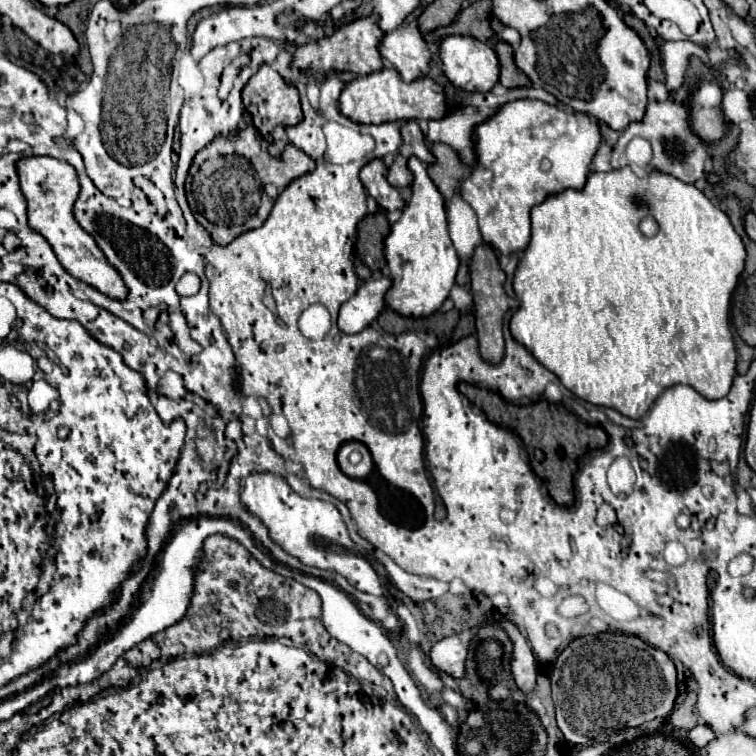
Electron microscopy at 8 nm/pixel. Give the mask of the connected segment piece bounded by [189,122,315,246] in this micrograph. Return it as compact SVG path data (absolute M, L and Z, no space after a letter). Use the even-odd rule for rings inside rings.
M247 122L247 126L235 136L217 136L205 148L211 150L211 156L201 164L197 176L191 182L193 200L201 200L189 202L191 212L219 246L227 246L237 236L259 228L267 220L273 202L283 192L283 188L291 180L315 168L313 158L309 158L293 144L287 144L281 154L271 156L265 148L261 148L261 140L261 134L251 122ZM217 150L245 150L245 156L219 154Z

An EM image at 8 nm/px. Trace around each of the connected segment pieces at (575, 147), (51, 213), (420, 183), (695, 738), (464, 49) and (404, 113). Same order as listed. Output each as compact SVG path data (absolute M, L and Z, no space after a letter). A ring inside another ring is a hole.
M513 100L503 104L493 116L475 126L475 154L479 162L475 164L469 178L461 182L461 198L475 210L479 220L479 230L483 242L491 244L503 254L513 254L525 250L531 238L531 208L541 204L547 196L563 192L567 188L583 190L587 176L591 172L593 156L603 144L601 130L595 118L587 114L571 114L559 110L553 104L541 100Z
M35 156L35 158L19 160L17 172L19 172L19 180L21 180L21 190L27 200L29 226L47 238L47 242L51 244L59 262L63 264L63 268L71 276L93 286L95 290L103 292L105 296L109 296L113 300L125 300L129 290L127 290L121 274L117 274L117 270L113 270L113 266L109 266L109 260L105 258L103 250L97 246L93 236L89 232L85 232L81 228L81 224L73 218L73 202L77 200L77 194L81 192L81 186L77 182L77 172L73 170L73 166L63 160L57 160L57 158Z
M409 158L409 170L413 174L411 198L403 208L401 218L391 226L385 238L385 258L391 270L395 286L385 294L385 304L401 316L429 316L441 308L459 270L459 256L447 234L447 210L445 198L427 176L427 164Z
M697 724L693 730L689 730L689 740L691 740L697 748L707 746L713 738L715 738L713 730L711 730L709 726L705 726L705 724Z
M447 36L439 44L441 70L463 92L489 92L499 82L499 60L491 46L471 36Z
M381 68L363 78L355 78L345 84L339 96L339 112L357 124L381 124L393 120L433 120L447 114L445 92L429 76L421 76L413 82L403 82L395 68Z

